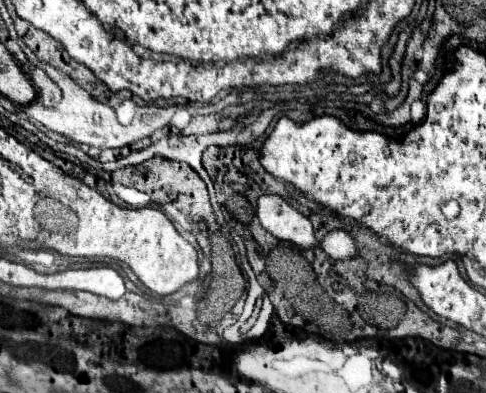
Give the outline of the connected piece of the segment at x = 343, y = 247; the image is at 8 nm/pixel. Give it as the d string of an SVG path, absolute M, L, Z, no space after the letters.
M343 229L329 231L321 241L319 247L335 261L347 261L347 259L357 259L361 253L357 249L357 241Z

